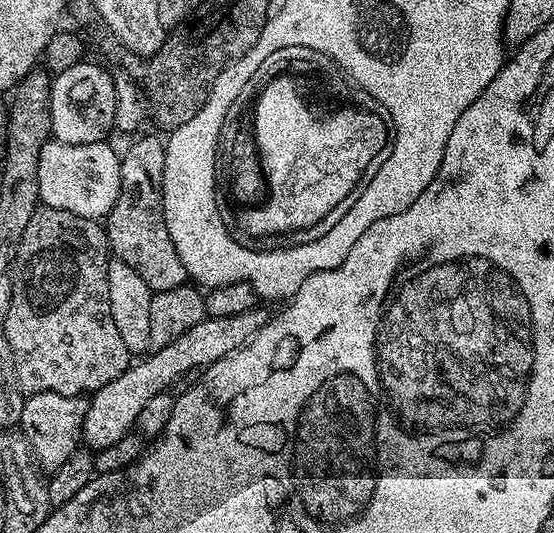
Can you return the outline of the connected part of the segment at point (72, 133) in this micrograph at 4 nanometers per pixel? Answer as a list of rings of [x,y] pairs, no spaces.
[[[81,61],[70,65],[70,69],[66,69],[60,75],[55,76],[52,81],[52,96],[50,97],[52,133],[58,141],[69,143],[70,145],[86,145],[87,143],[98,143],[107,140],[109,138],[108,130],[113,130],[116,122],[115,78],[99,62],[96,62],[97,64],[88,62]]]

